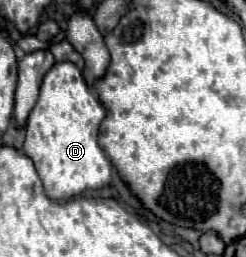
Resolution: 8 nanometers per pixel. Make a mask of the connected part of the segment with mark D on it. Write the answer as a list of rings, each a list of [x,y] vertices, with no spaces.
[[[56,62],[46,72],[38,102],[28,114],[24,154],[32,158],[48,198],[70,200],[110,182],[112,166],[104,150],[98,146],[98,126],[106,114],[108,110],[92,94],[76,64]]]

